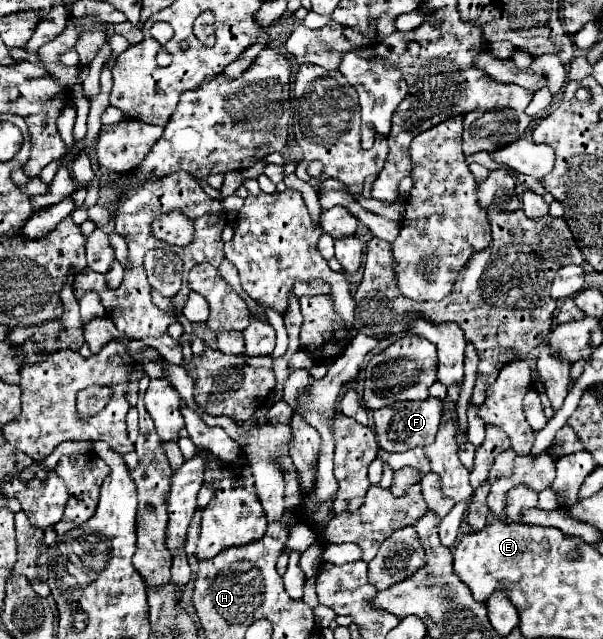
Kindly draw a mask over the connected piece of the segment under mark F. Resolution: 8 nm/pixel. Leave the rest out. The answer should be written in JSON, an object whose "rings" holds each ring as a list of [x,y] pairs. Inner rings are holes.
{"rings":[[[427,398],[423,402],[397,402],[373,412],[375,434],[379,448],[385,452],[407,452],[417,446],[429,446],[435,440],[439,422],[441,422],[443,404],[437,398]]]}

